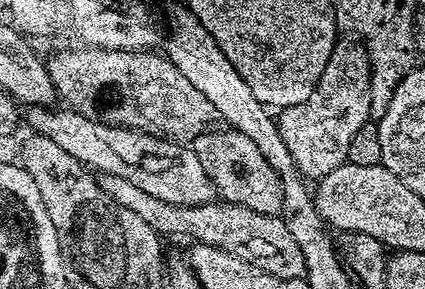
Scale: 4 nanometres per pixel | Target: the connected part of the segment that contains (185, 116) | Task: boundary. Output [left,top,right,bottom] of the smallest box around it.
[46,47,217,142]

